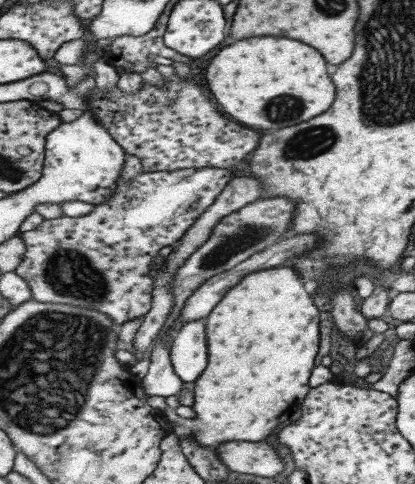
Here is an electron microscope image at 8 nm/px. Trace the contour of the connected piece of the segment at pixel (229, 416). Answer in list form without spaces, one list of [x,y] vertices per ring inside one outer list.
[[[272,268],[246,276],[246,280],[242,280],[238,288],[232,288],[208,316],[207,336],[210,364],[193,388],[192,408],[196,417],[183,418],[167,411],[172,432],[181,440],[194,436],[198,444],[210,446],[216,452],[224,442],[232,440],[266,440],[276,428],[280,428],[282,416],[306,400],[320,350],[320,310],[300,282],[300,274],[292,268]]]

